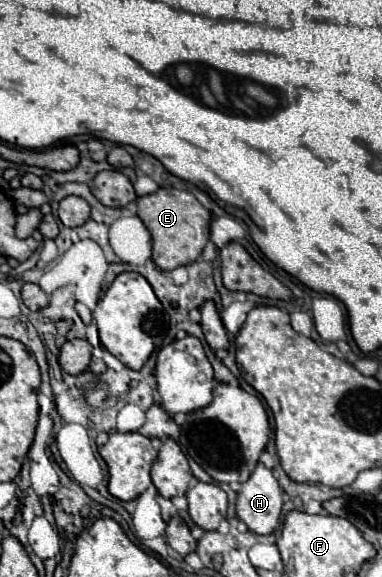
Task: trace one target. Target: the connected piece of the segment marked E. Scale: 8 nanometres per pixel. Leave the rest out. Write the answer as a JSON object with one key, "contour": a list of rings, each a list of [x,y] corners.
{"contour":[[[162,187],[152,195],[138,199],[138,217],[144,221],[152,235],[154,249],[152,261],[162,271],[172,271],[180,265],[194,263],[210,237],[210,211],[188,191],[178,191],[174,187]]]}

